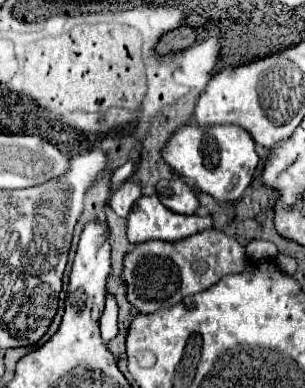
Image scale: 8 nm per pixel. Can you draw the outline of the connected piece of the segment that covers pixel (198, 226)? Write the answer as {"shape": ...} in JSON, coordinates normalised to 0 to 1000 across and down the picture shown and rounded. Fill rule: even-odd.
{"shape":[[[466,503],[420,554],[420,621],[459,631],[479,621],[603,621],[695,585],[689,554],[590,554],[525,523],[511,503]]]}

